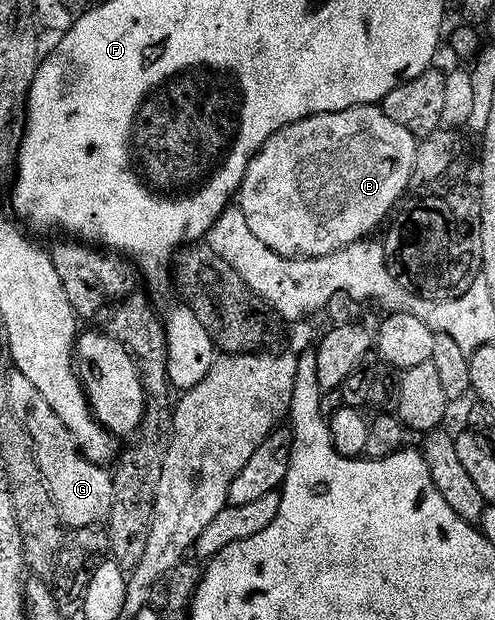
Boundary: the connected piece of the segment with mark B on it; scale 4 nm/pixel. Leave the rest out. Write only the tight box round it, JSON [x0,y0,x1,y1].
[237,106,418,259]

